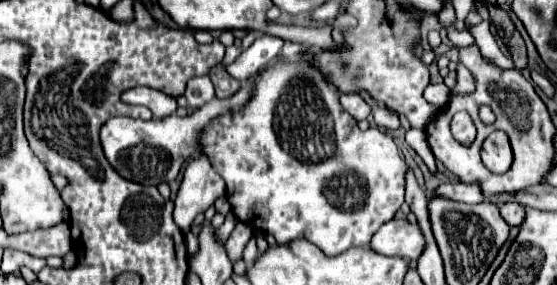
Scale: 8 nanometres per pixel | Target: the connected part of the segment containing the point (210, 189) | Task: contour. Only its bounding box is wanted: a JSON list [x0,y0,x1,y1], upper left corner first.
[173,155,224,233]

